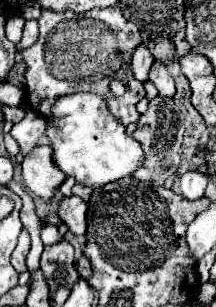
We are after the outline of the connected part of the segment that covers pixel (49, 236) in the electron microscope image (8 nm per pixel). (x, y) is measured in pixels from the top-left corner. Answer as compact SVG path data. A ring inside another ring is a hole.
M46 224L42 227L40 237L44 246L52 245L62 239L58 232L58 227L52 224Z

